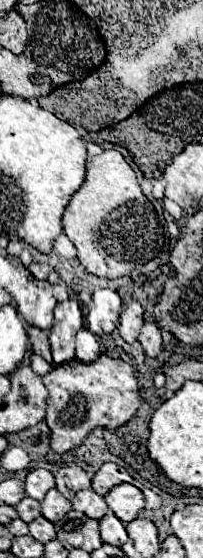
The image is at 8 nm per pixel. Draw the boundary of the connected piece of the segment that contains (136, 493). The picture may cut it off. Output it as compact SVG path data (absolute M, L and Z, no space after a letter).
M120 483L112 487L104 499L122 523L134 521L138 517L138 511L144 507L142 491L130 483Z

